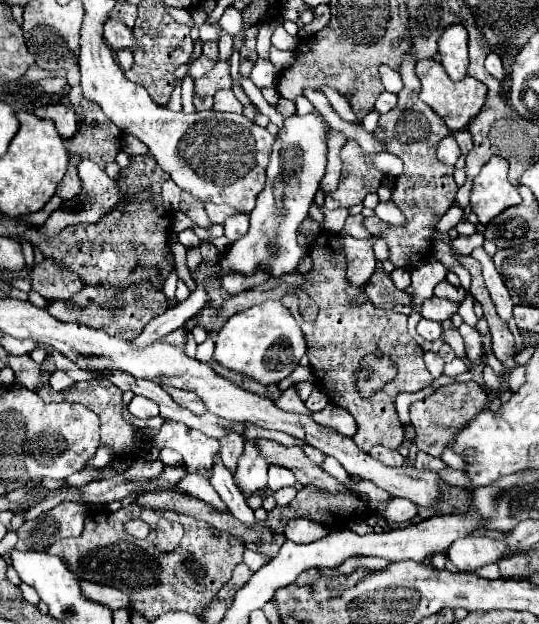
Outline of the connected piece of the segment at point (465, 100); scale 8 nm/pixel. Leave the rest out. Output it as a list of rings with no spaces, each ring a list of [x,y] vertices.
[[[421,59],[415,67],[415,73],[421,81],[421,101],[425,101],[441,119],[445,119],[445,123],[451,127],[451,131],[459,131],[459,129],[465,129],[469,119],[473,119],[473,115],[477,113],[477,109],[481,109],[483,101],[485,101],[485,95],[487,95],[487,87],[473,79],[473,77],[465,77],[461,81],[451,81],[449,75],[445,73],[443,65],[437,63],[435,59]]]

